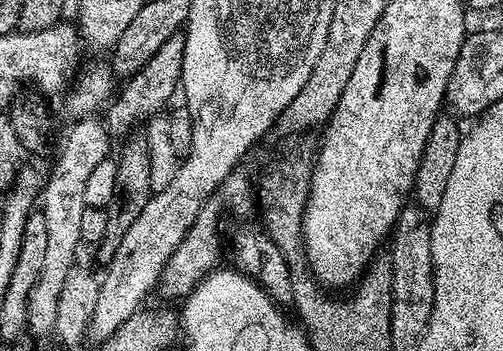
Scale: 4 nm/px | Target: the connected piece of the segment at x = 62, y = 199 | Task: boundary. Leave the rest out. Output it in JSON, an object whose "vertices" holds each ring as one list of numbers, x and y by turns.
{"vertices":[[99,116,81,117,68,133,68,138,60,145,60,154,52,165,52,174,47,174,44,188,38,198,39,208,46,219,46,263,42,263,42,271,34,283,28,296,27,328,36,333,51,334,56,327,58,315,58,299,62,295,62,287,68,278,68,272,77,264,76,248,82,245,82,215,85,211,83,196,85,186,93,174,94,167,110,157,108,126]]}

